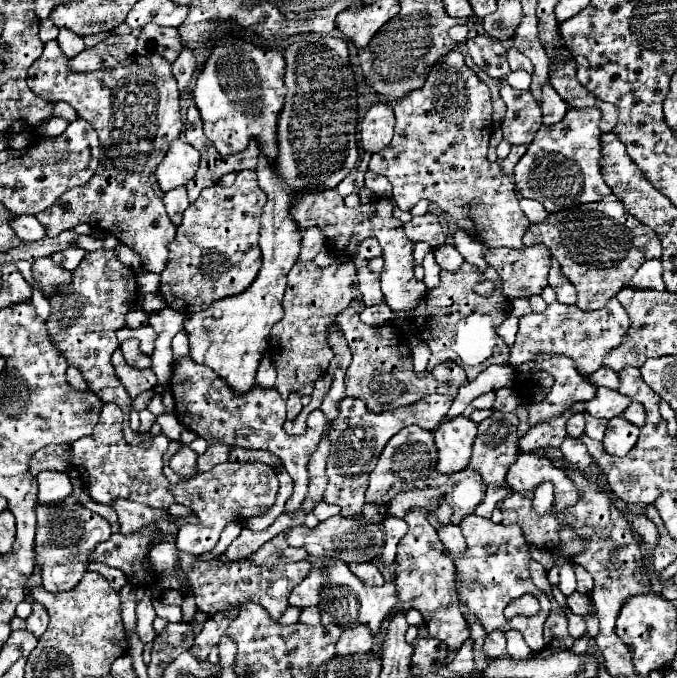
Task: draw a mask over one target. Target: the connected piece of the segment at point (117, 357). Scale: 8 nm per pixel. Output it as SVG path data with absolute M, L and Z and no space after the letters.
M117 350L117 352L113 354L111 364L113 364L113 368L115 368L117 378L121 380L121 384L125 386L127 394L129 394L133 400L135 400L141 392L151 390L151 388L157 384L157 376L155 376L155 372L153 372L151 368L147 368L147 370L137 370L137 368L127 366L127 362L125 362L125 358L123 358L123 354L121 354L121 350Z

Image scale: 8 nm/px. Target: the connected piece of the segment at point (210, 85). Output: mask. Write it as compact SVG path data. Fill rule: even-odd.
M223 38L213 48L205 68L197 74L193 88L193 102L201 114L205 136L213 142L219 154L243 152L251 140L261 144L261 152L273 164L277 160L277 116L285 104L285 60L279 50L263 50L255 44L243 42L239 38Z

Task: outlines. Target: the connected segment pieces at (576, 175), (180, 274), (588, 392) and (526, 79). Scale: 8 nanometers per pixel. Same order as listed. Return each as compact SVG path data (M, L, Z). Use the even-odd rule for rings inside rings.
M581 108L581 110L569 110L559 124L541 126L539 132L535 134L535 140L529 144L525 156L515 166L515 186L519 194L523 198L539 200L547 212L559 212L587 202L601 202L605 196L609 196L611 188L603 182L599 172L599 158L601 158L599 120L601 120L599 110Z
M253 170L239 172L231 188L215 184L201 192L201 196L185 210L183 222L177 226L177 236L169 242L169 260L165 270L161 272L161 284L159 284L159 292L169 308L183 314L195 314L209 308L211 302L215 300L245 292L253 284L261 268L261 250L257 240L259 240L263 206L265 206L265 192L261 192L257 184L257 174Z
M537 354L535 364L539 370L553 374L555 384L551 392L545 396L545 400L531 404L529 426L557 418L575 402L587 402L589 398L593 398L597 388L589 384L581 374L577 374L575 362L569 356Z
M523 70L509 72L505 80L509 82L509 86L511 86L511 88L519 88L519 90L527 90L527 88L529 88L529 84L531 84L531 76L529 76L529 74L525 74Z

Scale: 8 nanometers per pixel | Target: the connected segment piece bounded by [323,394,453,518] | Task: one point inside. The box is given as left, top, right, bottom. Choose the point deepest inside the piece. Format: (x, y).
(357, 436)

